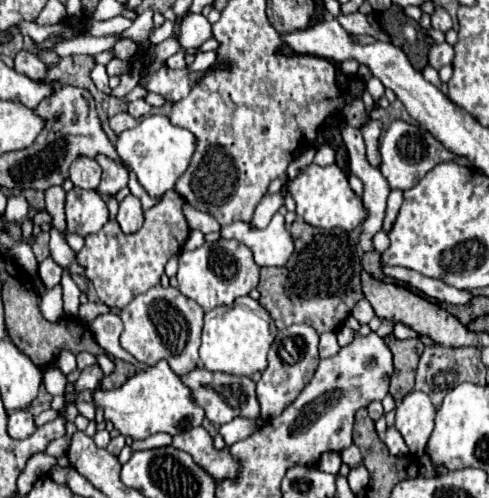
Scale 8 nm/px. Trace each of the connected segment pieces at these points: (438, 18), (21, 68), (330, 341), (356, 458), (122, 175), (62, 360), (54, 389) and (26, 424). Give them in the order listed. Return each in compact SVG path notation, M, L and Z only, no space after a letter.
M436 6L434 14L432 14L432 28L442 30L442 32L446 32L446 30L452 28L452 20L450 20L448 12L442 6Z
M18 52L14 58L14 70L28 76L34 82L46 82L46 66L38 58L38 54L32 52Z
M334 332L320 334L320 358L334 356L338 350L340 350L340 344L338 344L338 340L336 340L336 334L334 334Z
M352 444L352 446L344 448L344 450L342 450L342 460L344 460L348 466L356 466L356 464L360 464L362 454L360 454L358 446L356 446L356 444Z
M96 156L96 162L102 166L102 182L98 186L100 194L114 196L118 190L122 190L128 184L126 168L120 168L116 162L108 160L106 156Z
M62 352L58 358L58 368L68 376L70 372L76 370L76 356L72 352Z
M48 368L44 370L44 388L52 394L52 396L58 396L64 392L64 386L66 386L66 376L58 370L58 368Z
M14 410L8 418L8 434L16 440L28 438L36 430L34 416L28 410Z

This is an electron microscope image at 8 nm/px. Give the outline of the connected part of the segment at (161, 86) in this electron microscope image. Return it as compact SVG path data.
M232 62L214 64L204 72L190 72L188 68L172 70L166 64L162 64L158 70L150 72L150 68L144 66L140 72L140 82L144 84L146 90L162 96L166 100L166 104L174 104L174 102L182 100L184 96L188 96L190 88L196 82L200 82L200 78L204 78L210 70L228 70L228 68L232 68Z

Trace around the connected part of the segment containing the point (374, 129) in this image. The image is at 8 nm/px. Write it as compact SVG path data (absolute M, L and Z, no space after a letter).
M370 120L370 124L362 126L362 136L366 142L366 156L370 160L370 164L380 166L380 154L378 154L378 138L380 138L380 122Z

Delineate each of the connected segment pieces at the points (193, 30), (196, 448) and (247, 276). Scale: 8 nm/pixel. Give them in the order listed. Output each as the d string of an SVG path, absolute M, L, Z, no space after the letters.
M190 14L180 28L180 44L186 50L198 48L200 44L204 44L206 40L212 38L212 28L206 20L206 16L202 14Z
M202 426L174 436L172 446L188 452L194 462L200 464L214 478L214 482L224 482L226 478L234 480L240 472L240 464L232 458L228 446L222 450L214 448L212 436Z
M218 240L214 244L206 242L200 248L188 252L184 250L178 264L178 290L202 306L204 312L216 306L230 306L238 296L246 296L258 286L260 268L254 262L252 250L236 240Z

